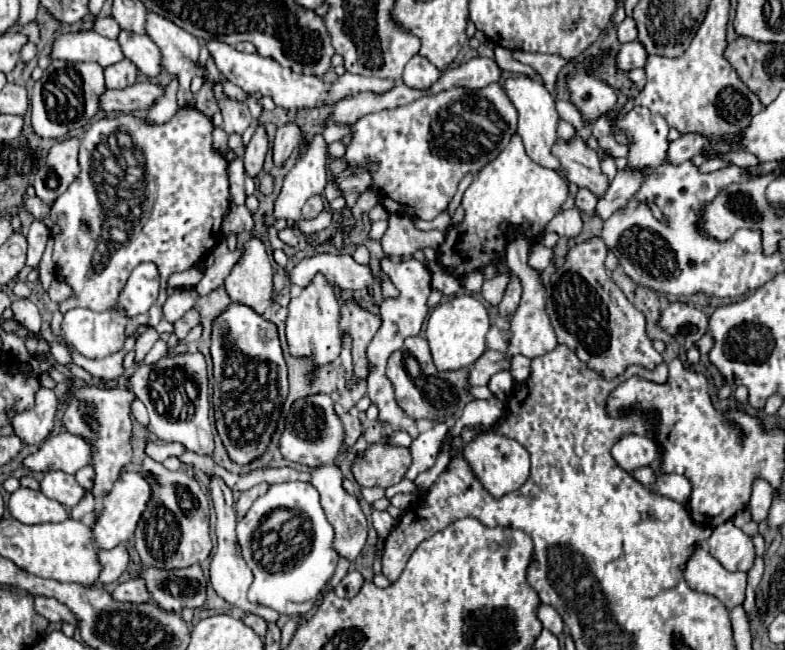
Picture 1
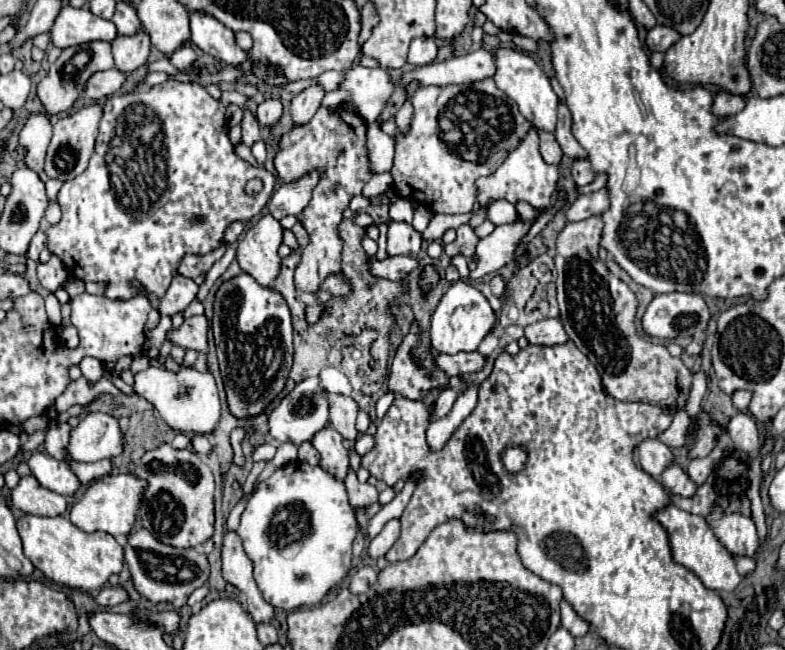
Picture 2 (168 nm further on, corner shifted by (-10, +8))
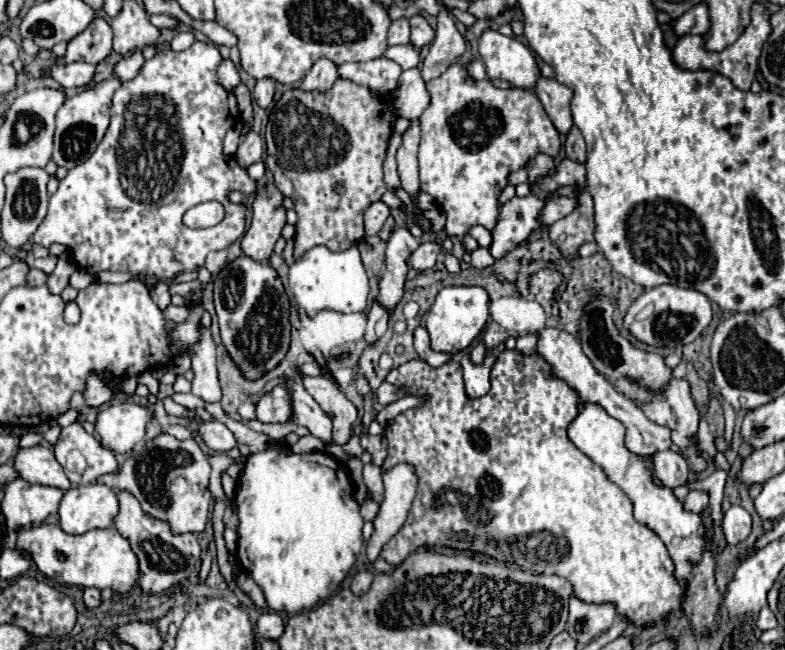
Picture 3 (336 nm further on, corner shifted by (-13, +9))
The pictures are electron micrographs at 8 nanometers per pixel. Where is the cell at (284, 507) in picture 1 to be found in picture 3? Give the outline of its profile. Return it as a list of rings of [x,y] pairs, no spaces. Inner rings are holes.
[[[274,442],[268,450],[250,454],[238,478],[234,508],[240,522],[236,558],[248,576],[262,588],[268,608],[274,612],[286,610],[288,614],[298,614],[328,600],[354,566],[364,544],[364,520],[352,494],[348,470],[326,452],[294,454],[286,446]]]

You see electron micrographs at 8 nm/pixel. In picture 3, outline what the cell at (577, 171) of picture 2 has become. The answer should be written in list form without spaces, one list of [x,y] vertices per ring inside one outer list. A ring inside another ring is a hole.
[[[572,126],[570,132],[566,134],[564,150],[566,150],[568,158],[572,158],[576,162],[586,162],[586,144],[584,144],[584,138],[576,126]]]

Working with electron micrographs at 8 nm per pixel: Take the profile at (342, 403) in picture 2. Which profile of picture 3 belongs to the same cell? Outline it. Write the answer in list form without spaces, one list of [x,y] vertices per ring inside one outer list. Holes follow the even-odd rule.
[[[294,368],[298,372],[298,376],[302,378],[304,388],[308,390],[308,394],[320,404],[320,408],[324,408],[324,412],[334,414],[334,428],[332,428],[332,444],[344,446],[350,436],[352,436],[352,424],[358,416],[356,408],[352,406],[352,402],[338,390],[336,382],[328,376],[304,376],[298,368]]]

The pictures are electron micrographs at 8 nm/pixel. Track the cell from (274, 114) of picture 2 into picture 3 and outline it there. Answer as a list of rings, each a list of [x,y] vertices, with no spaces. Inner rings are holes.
[[[256,80],[256,86],[254,86],[254,92],[252,92],[254,100],[258,102],[260,108],[268,108],[272,98],[274,98],[274,80]]]

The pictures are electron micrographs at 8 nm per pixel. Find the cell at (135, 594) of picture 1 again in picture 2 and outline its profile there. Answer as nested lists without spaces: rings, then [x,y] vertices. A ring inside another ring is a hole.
[[[115,585],[115,587],[105,587],[101,589],[101,593],[95,597],[95,601],[103,607],[115,607],[119,603],[125,603],[129,601],[129,591],[121,585]]]

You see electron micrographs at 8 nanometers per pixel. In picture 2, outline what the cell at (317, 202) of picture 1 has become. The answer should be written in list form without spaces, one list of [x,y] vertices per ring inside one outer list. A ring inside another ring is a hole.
[[[321,107],[307,125],[295,127],[291,133],[281,137],[281,151],[275,157],[277,175],[285,183],[309,173],[311,169],[323,169],[323,179],[315,187],[309,205],[297,217],[311,235],[311,243],[303,249],[303,259],[295,269],[297,291],[315,295],[315,303],[305,307],[305,319],[311,325],[325,315],[325,303],[319,297],[321,281],[325,281],[329,273],[341,271],[341,239],[337,225],[343,219],[343,209],[349,205],[349,199],[359,195],[363,185],[371,179],[365,155],[365,133],[367,125],[357,113],[351,113],[343,107],[337,107],[335,111]]]

